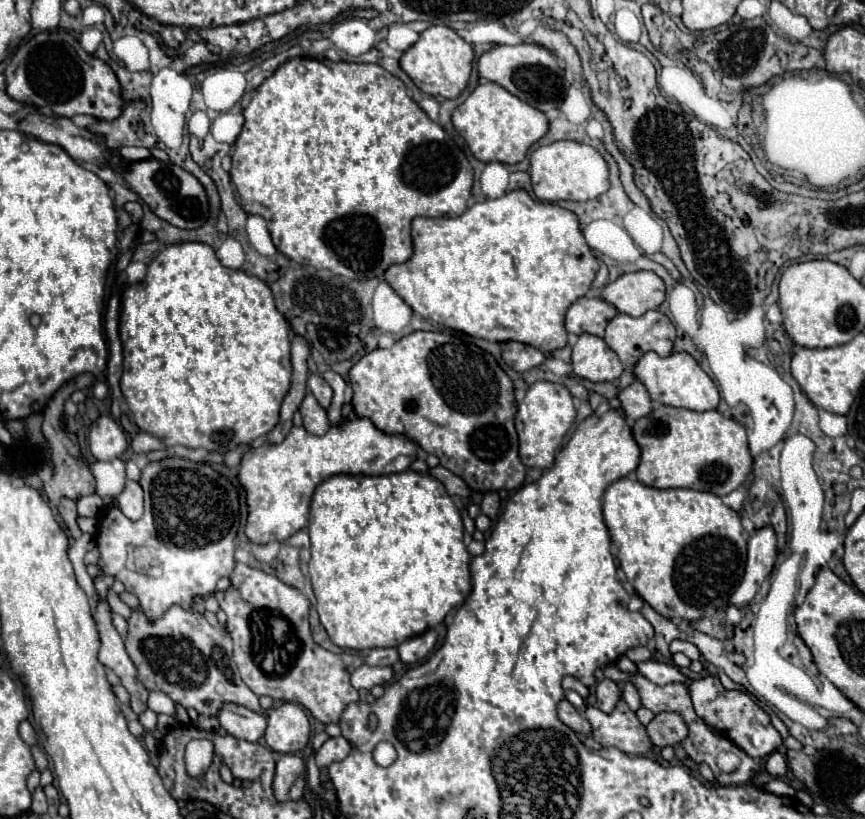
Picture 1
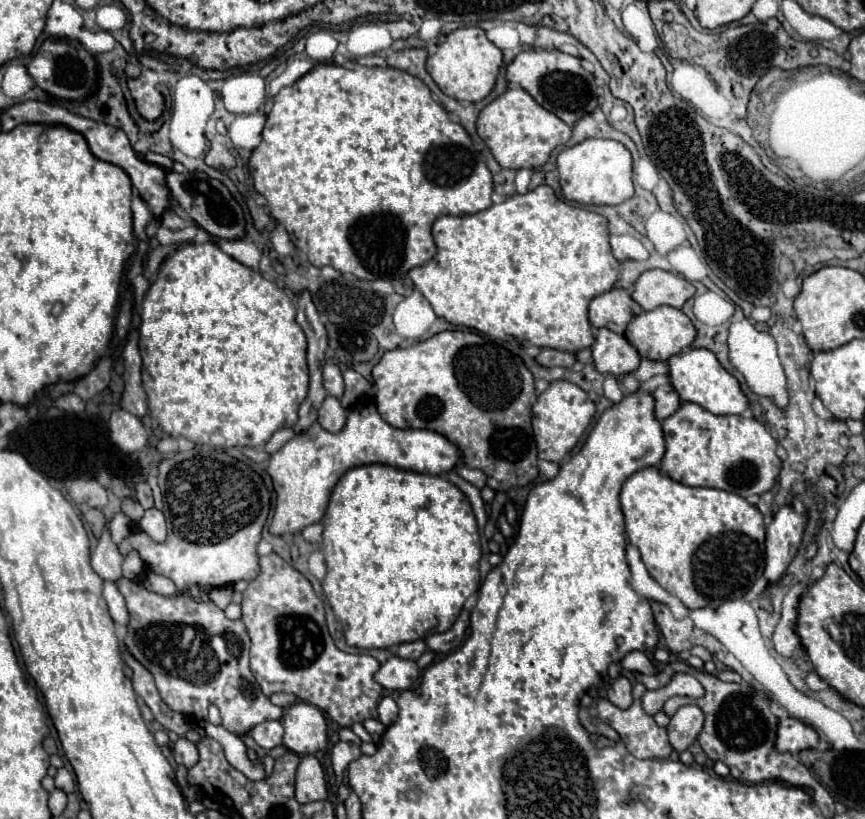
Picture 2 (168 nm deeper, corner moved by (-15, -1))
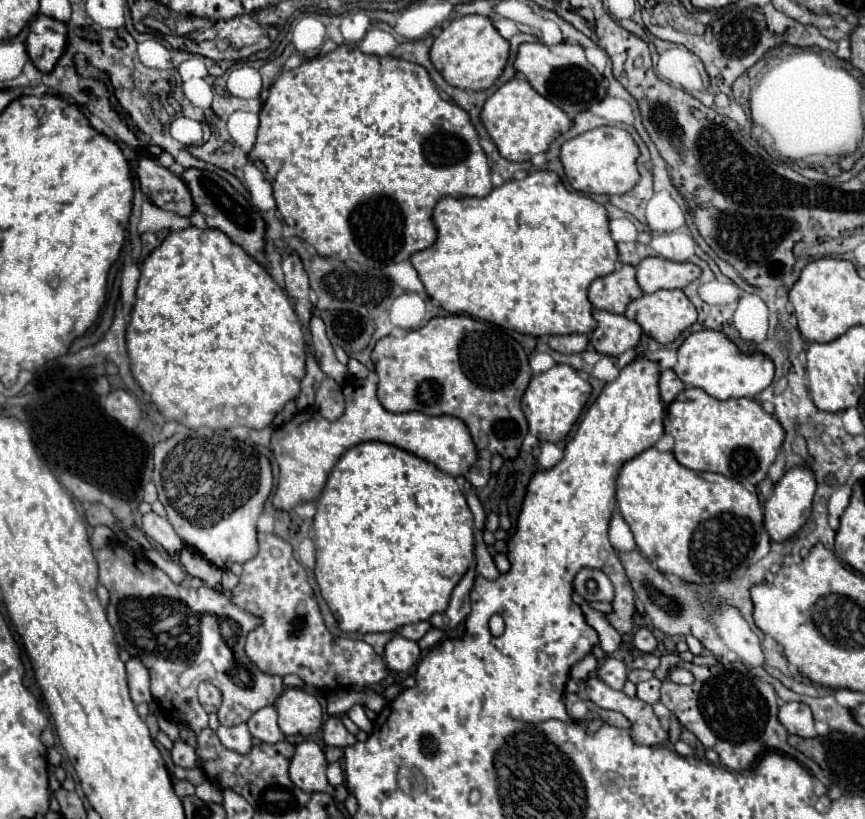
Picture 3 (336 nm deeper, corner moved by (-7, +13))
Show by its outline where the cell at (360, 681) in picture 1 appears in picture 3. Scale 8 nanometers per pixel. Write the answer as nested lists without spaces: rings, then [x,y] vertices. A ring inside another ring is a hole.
[[[395,636],[387,648],[385,648],[385,664],[389,670],[395,670],[395,672],[407,672],[413,668],[413,664],[419,660],[421,656],[421,650],[419,650],[419,644],[417,642],[411,642],[403,636]]]

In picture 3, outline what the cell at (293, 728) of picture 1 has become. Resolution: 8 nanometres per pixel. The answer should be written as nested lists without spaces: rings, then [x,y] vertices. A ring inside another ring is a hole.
[[[285,688],[275,704],[279,728],[285,736],[311,736],[323,724],[323,712],[317,698],[301,688]]]

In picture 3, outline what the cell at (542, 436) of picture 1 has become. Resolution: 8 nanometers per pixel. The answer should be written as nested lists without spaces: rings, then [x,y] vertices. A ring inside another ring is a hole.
[[[557,364],[543,374],[535,374],[523,394],[521,406],[529,422],[529,432],[543,442],[561,442],[577,422],[583,406],[591,396],[591,384],[567,364]]]

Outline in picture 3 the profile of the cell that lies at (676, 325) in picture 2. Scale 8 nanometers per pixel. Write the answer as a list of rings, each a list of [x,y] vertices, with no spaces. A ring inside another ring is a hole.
[[[657,290],[653,294],[643,294],[641,298],[637,298],[627,306],[625,316],[637,322],[643,328],[643,332],[647,332],[651,338],[655,338],[661,344],[669,344],[677,340],[683,330],[687,330],[691,324],[697,322],[697,310],[683,290]]]

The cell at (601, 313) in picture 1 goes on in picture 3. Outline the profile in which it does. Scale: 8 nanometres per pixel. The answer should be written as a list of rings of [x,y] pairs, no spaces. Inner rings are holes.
[[[623,264],[619,270],[597,278],[589,286],[591,304],[613,314],[623,314],[627,304],[639,296],[643,296],[643,292],[635,280],[635,266],[631,264]]]

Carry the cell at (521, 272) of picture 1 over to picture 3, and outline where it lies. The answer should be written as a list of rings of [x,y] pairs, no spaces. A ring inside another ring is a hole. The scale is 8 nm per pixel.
[[[531,172],[529,176],[525,176],[523,180],[507,180],[503,186],[493,188],[493,192],[485,198],[443,198],[439,200],[439,204],[435,206],[433,212],[433,222],[437,226],[437,240],[433,246],[429,246],[427,250],[421,250],[417,254],[411,256],[411,264],[415,266],[421,282],[425,284],[427,294],[437,300],[441,304],[443,310],[447,310],[449,314],[467,314],[471,318],[481,318],[485,322],[509,328],[509,330],[517,330],[521,334],[529,334],[529,336],[553,336],[553,334],[589,334],[595,330],[595,320],[589,314],[589,298],[587,298],[587,290],[589,284],[595,278],[607,276],[615,270],[617,264],[617,246],[609,234],[609,218],[607,218],[607,210],[597,204],[595,200],[583,196],[583,193],[567,190],[561,182],[561,178],[555,172]]]

